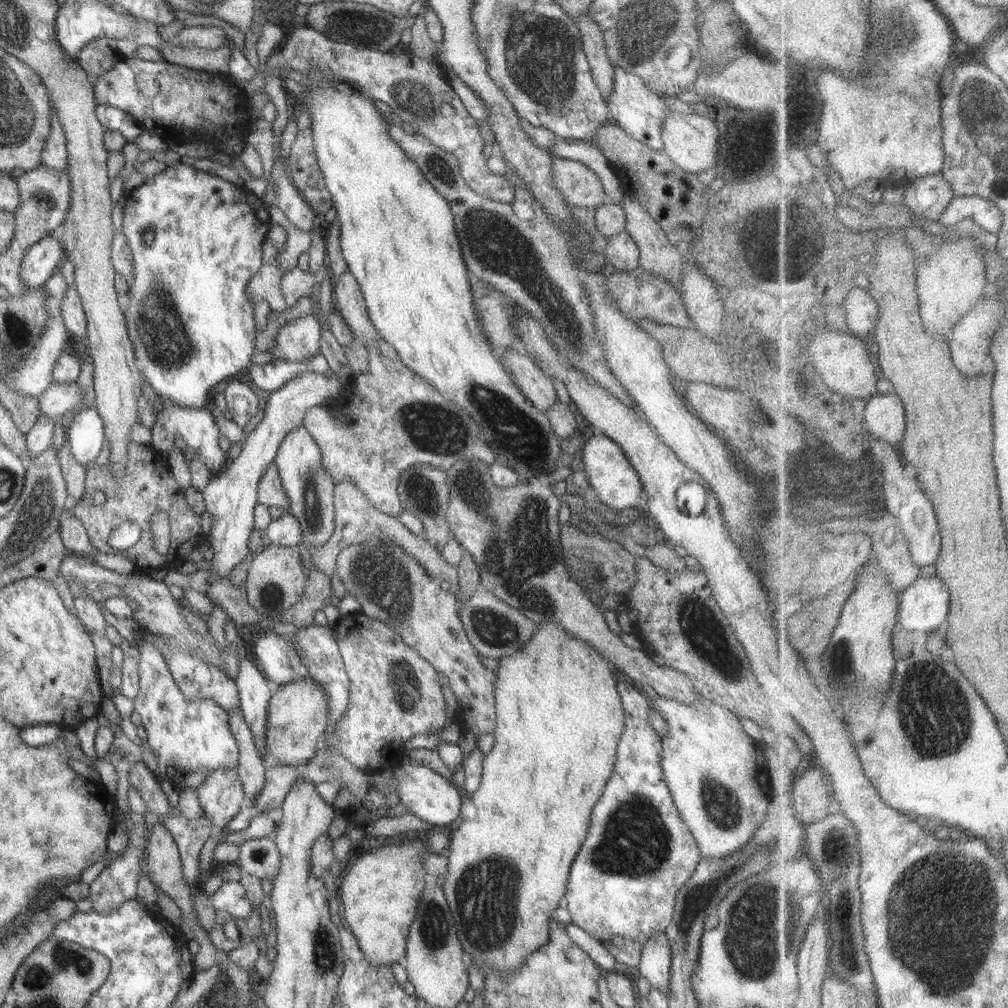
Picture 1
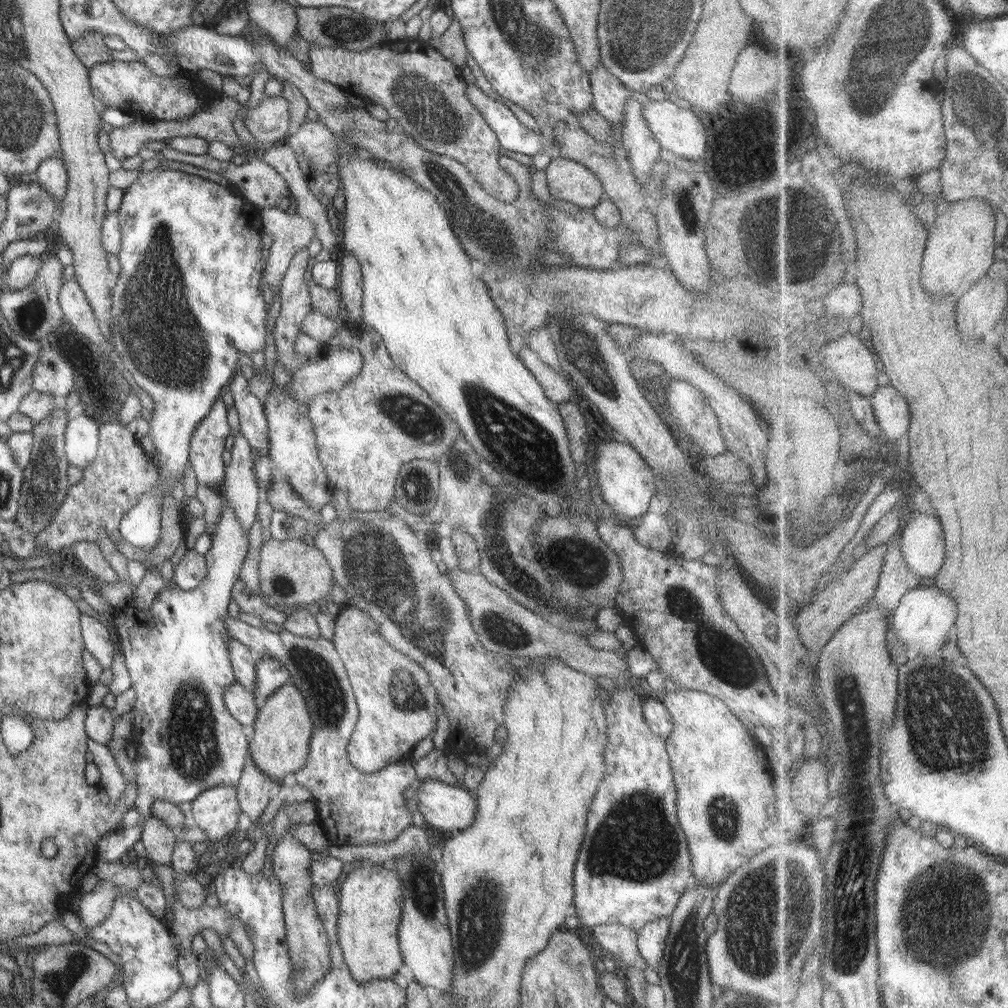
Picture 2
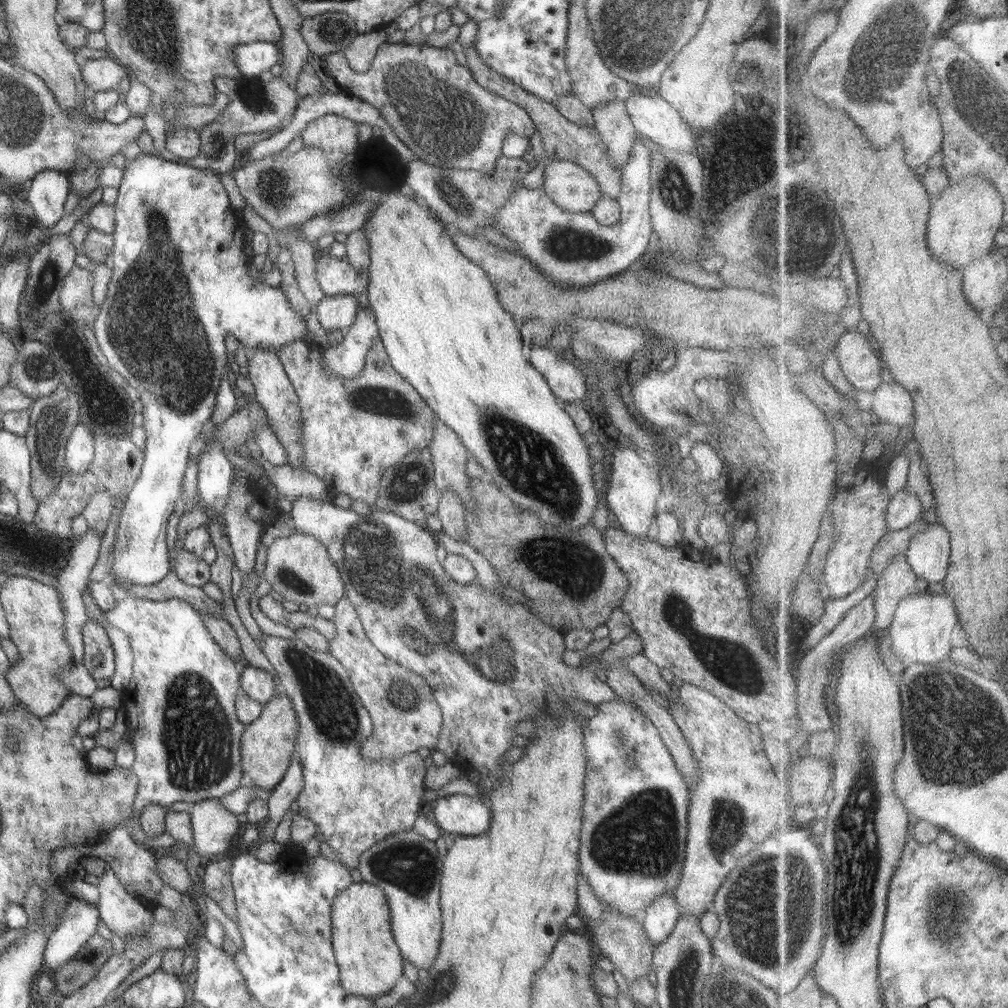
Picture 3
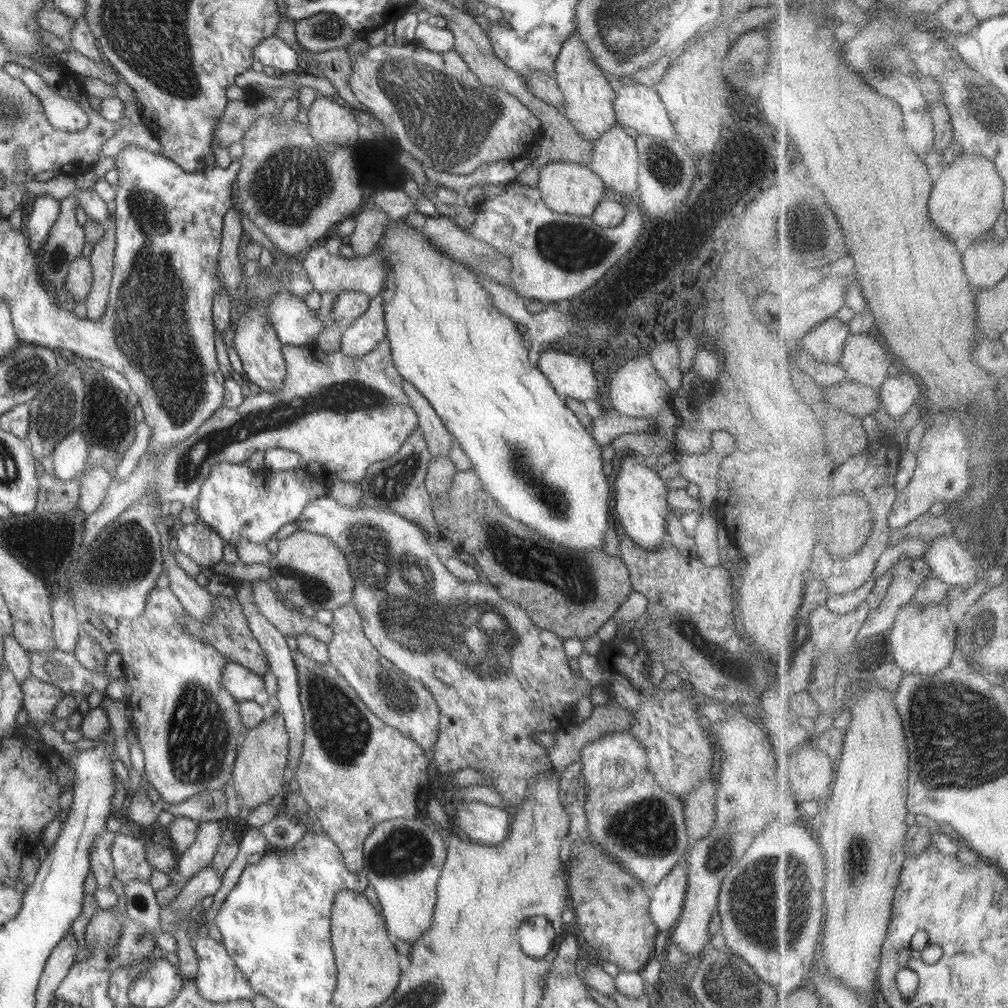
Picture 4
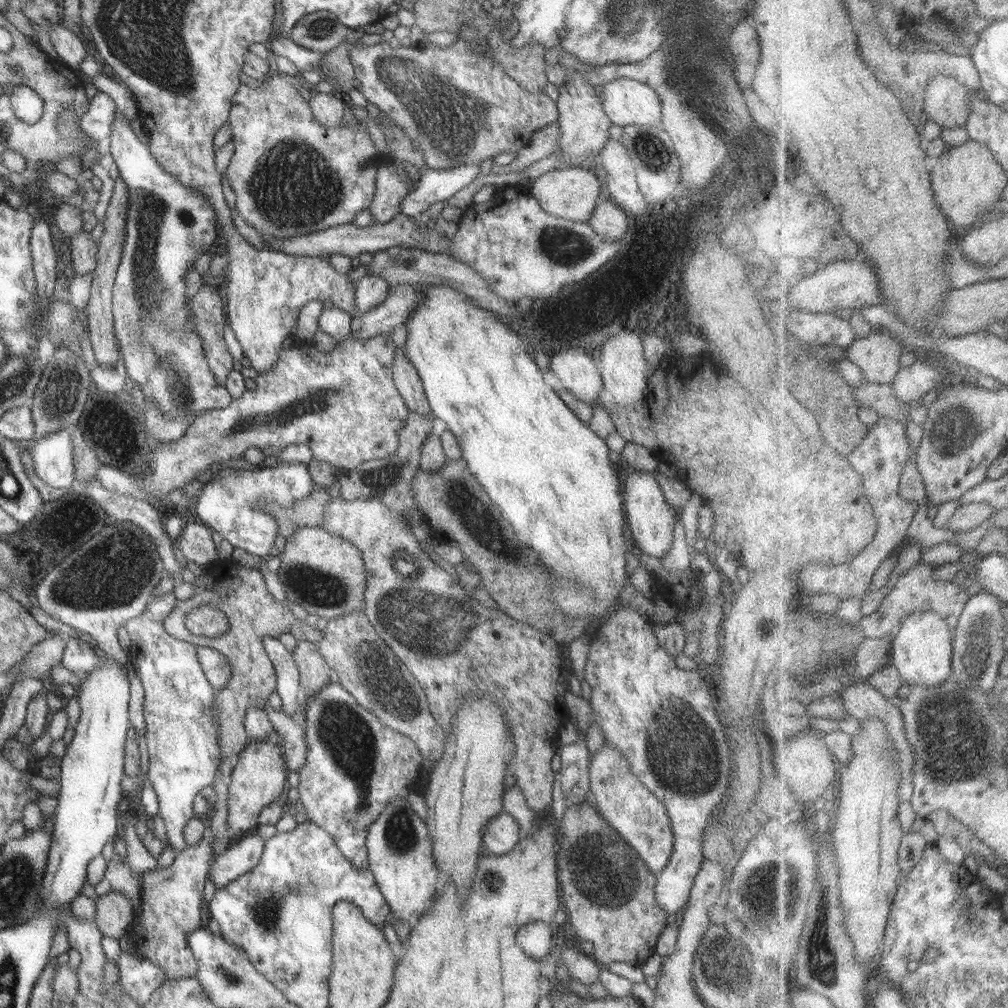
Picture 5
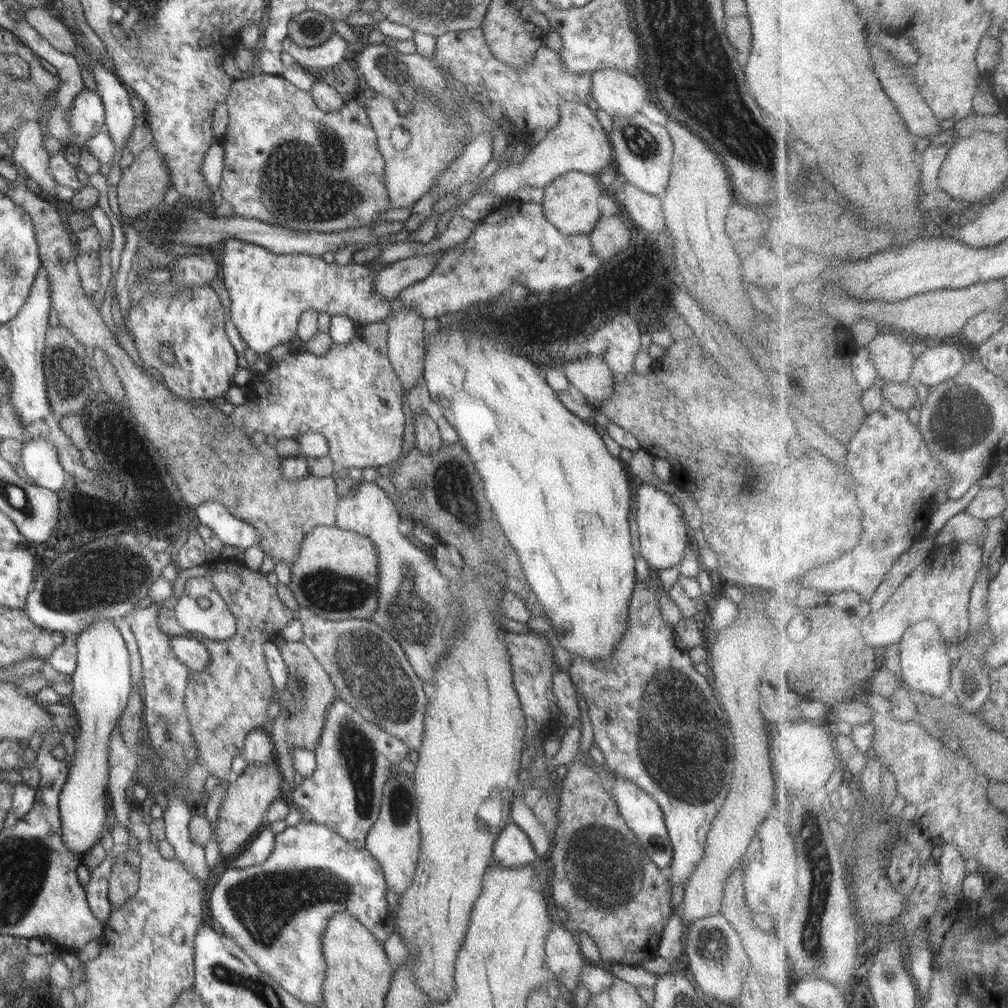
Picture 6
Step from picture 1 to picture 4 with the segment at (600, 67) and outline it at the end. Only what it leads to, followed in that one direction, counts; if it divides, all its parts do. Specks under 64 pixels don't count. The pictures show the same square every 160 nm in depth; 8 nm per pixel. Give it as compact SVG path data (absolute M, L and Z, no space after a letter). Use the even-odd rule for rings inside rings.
M616 122L593 143L591 160L584 166L590 167L606 186L622 196L636 194L640 165L635 138Z

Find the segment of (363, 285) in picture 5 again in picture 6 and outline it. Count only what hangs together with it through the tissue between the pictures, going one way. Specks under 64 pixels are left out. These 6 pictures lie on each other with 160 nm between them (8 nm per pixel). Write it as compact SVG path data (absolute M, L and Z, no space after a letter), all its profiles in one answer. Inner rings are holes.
M447 249L389 263L375 274L374 291L382 298L393 301L402 290L422 282L423 278L431 274L444 253L447 253Z

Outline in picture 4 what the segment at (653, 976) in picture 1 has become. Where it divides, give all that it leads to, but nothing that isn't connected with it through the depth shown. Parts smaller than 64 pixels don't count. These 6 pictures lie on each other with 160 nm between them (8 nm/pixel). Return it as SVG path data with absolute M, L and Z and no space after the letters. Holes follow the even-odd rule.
M685 862L678 863L650 893L649 911L658 927L659 937L666 938L683 911L687 876Z

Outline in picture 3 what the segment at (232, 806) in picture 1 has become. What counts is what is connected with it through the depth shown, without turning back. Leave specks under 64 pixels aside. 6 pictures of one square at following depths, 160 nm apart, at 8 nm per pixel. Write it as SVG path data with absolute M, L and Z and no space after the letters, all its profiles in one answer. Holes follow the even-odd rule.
M218 798L204 799L191 807L194 852L197 856L222 857L238 832L237 815L224 808Z

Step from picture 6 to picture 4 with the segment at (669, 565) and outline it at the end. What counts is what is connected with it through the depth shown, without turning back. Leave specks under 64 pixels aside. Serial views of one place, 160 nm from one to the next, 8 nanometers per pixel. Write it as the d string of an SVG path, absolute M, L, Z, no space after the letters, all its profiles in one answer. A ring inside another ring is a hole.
M638 455L622 460L620 471L614 482L614 512L624 528L624 532L644 550L654 552L668 541L668 518L674 510L667 502L667 480L652 467L644 463Z

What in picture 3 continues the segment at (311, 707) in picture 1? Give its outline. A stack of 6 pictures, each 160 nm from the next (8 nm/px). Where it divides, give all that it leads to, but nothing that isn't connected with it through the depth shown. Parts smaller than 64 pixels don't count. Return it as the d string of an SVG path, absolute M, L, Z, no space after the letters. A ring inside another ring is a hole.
M284 694L275 695L267 703L254 722L246 725L241 738L241 768L256 786L273 789L286 775L295 752L295 740L299 722L292 701Z

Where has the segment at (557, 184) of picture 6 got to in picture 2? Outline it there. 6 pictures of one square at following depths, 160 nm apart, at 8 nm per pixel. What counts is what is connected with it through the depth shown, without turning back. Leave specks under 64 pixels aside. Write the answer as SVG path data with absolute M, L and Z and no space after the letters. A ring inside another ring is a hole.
M553 155L545 168L547 183L556 201L572 202L581 209L592 210L605 190L598 177L582 163Z

